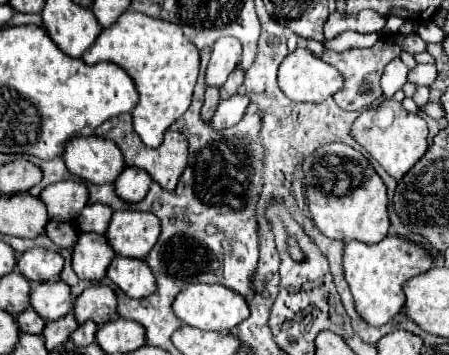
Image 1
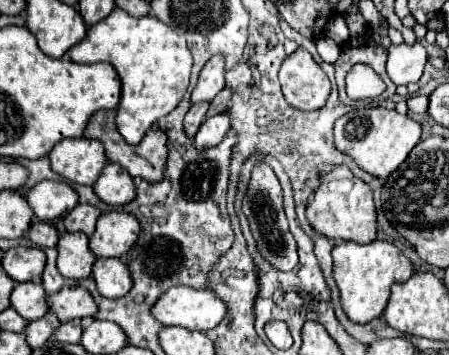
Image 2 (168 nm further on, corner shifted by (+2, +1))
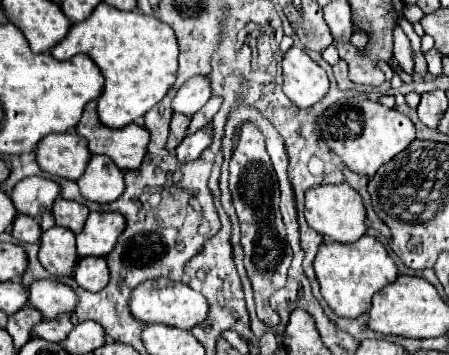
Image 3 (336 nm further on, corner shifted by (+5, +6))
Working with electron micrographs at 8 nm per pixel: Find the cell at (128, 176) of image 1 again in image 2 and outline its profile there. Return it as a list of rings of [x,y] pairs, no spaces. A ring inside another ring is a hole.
[[[108,163],[94,185],[96,195],[108,205],[126,205],[136,199],[136,187],[130,173],[116,163]]]

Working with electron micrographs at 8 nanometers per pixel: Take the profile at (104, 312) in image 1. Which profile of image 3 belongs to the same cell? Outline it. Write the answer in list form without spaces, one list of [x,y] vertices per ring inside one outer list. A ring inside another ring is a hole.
[[[35,280],[29,286],[29,306],[39,310],[43,320],[53,320],[59,314],[73,312],[77,306],[77,294],[61,282]]]

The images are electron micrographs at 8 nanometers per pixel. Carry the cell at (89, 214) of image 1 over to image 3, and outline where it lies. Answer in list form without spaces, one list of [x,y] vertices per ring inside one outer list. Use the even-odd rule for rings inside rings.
[[[57,198],[57,200],[53,202],[51,214],[53,214],[57,226],[69,228],[71,232],[79,234],[81,228],[83,228],[83,224],[85,224],[85,220],[87,220],[89,210],[87,210],[83,204],[79,204],[79,202],[69,202],[69,200]]]

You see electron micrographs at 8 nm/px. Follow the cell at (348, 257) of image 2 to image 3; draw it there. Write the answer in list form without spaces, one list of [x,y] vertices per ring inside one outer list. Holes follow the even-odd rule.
[[[363,234],[357,242],[351,244],[323,242],[315,256],[313,268],[323,300],[337,316],[343,318],[357,318],[365,314],[371,306],[373,294],[397,278],[397,266],[393,258],[387,254],[383,244],[369,234]]]

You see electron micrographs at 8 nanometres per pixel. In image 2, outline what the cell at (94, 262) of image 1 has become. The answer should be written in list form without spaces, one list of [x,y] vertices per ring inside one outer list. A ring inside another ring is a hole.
[[[64,233],[58,241],[58,271],[68,279],[84,279],[92,275],[92,265],[96,257],[92,257],[92,249],[88,249],[88,237],[84,233]]]

